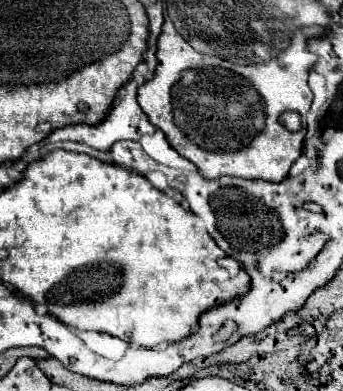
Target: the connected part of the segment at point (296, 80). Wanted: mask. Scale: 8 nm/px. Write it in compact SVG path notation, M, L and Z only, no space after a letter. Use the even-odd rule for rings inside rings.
M165 16L159 34L159 64L153 80L139 88L139 106L151 124L165 132L171 146L199 168L201 176L215 180L229 174L281 182L301 156L307 130L303 126L299 132L289 132L279 124L279 116L285 110L295 110L305 118L313 100L307 76L317 56L309 54L307 40L289 40L289 48L265 64L225 70L211 66L207 56L197 52Z

